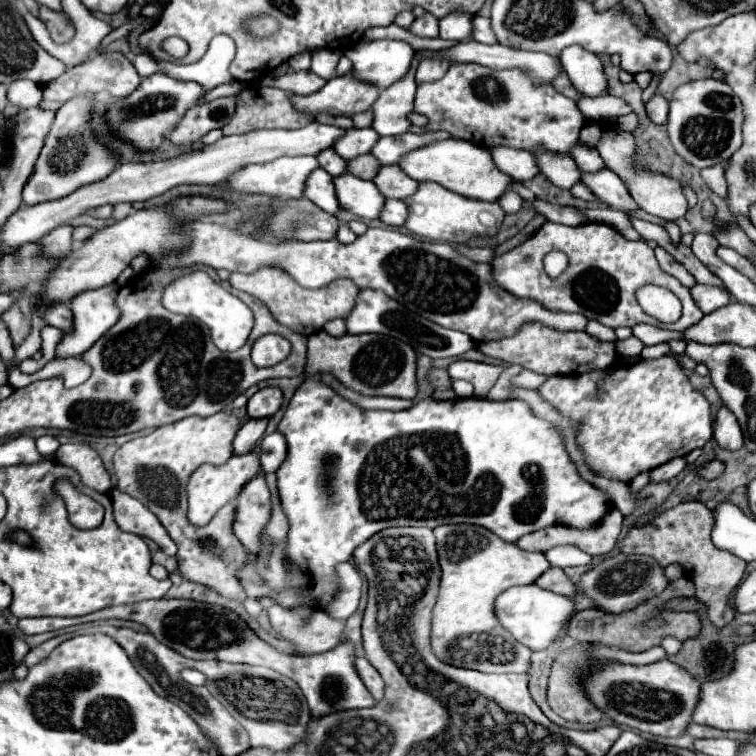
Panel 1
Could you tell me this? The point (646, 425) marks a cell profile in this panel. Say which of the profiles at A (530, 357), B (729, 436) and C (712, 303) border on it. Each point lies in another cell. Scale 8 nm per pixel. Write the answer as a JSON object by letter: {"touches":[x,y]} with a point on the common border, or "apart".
{"A":{"touches":[578,374]},"B":{"touches":[711,428]},"C":"apart"}

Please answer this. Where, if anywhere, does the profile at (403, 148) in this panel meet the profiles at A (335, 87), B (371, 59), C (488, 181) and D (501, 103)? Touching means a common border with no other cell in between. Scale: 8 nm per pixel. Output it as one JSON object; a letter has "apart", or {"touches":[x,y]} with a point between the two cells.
{"A":"apart","B":"apart","C":{"touches":[420,148]},"D":{"touches":[440,130]}}

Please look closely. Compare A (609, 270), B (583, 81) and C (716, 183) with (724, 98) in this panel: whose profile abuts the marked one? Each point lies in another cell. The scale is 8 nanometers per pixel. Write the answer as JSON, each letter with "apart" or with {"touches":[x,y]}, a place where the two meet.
{"A":"apart","B":"apart","C":{"touches":[711,165]}}

